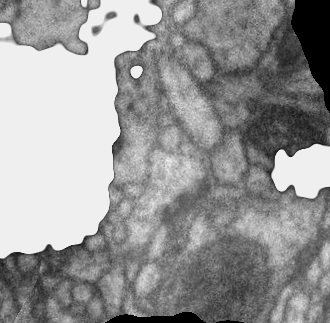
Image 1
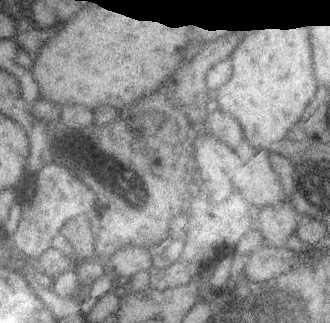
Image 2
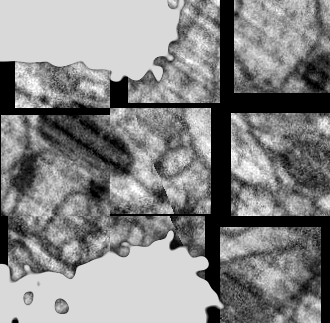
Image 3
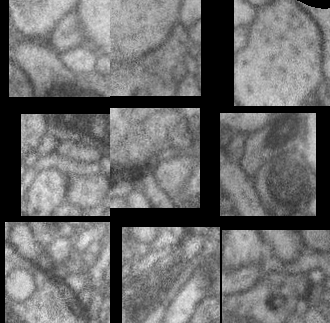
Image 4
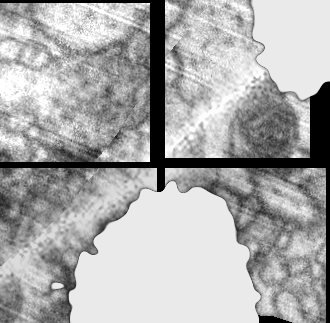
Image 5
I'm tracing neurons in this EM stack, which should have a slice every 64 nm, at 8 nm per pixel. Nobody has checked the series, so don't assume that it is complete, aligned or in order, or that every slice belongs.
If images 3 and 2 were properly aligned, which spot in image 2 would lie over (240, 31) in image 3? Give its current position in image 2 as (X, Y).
(235, 97)

